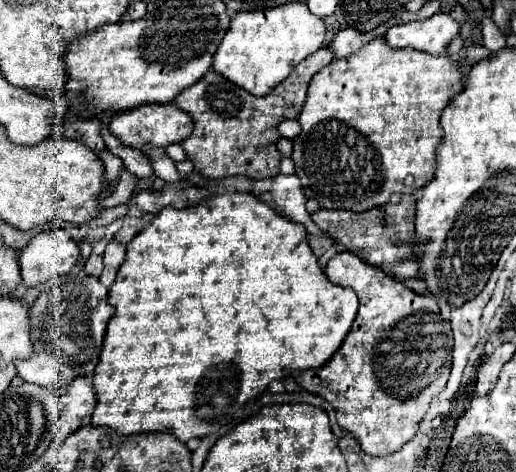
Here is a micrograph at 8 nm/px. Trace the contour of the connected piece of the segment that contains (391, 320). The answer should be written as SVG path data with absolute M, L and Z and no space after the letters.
M348 250L336 254L326 264L324 272L332 284L350 286L360 298L360 308L348 336L330 362L316 370L302 370L296 380L300 380L298 384L304 390L320 394L334 406L338 424L356 434L362 452L370 456L386 456L402 448L416 434L424 414L430 408L430 402L444 390L452 366L452 330L448 320L440 316L436 298L416 294L394 276L364 262L360 256Z

